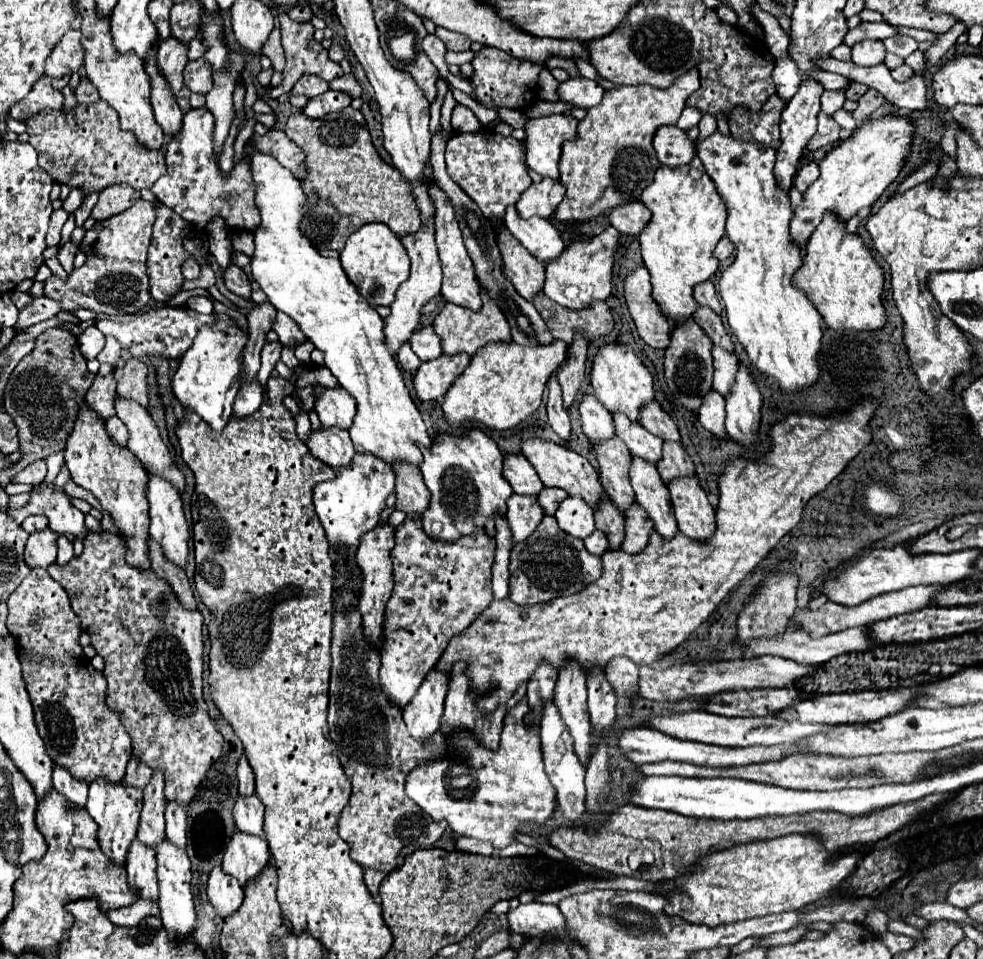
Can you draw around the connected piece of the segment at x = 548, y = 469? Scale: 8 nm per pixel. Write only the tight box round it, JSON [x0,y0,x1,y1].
[522,439,604,509]

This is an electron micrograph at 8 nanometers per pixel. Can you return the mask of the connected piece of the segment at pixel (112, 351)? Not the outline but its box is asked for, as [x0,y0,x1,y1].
[96,337,122,365]

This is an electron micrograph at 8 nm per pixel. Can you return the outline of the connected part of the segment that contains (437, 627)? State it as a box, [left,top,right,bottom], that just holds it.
[380,515,496,709]

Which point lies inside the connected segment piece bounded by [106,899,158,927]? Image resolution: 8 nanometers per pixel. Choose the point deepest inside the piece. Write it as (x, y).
(130, 916)

